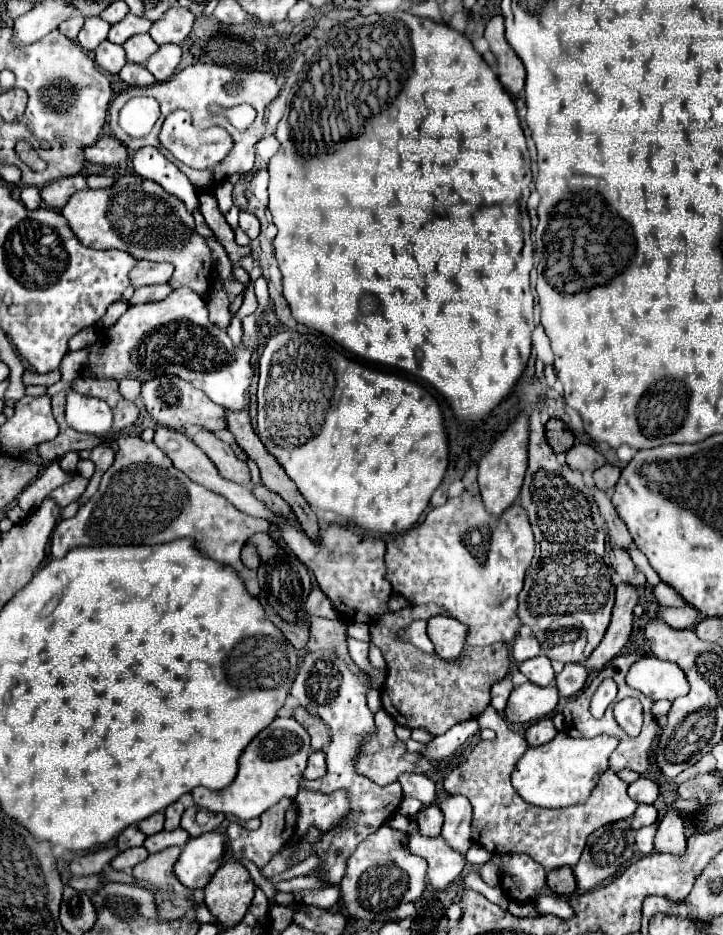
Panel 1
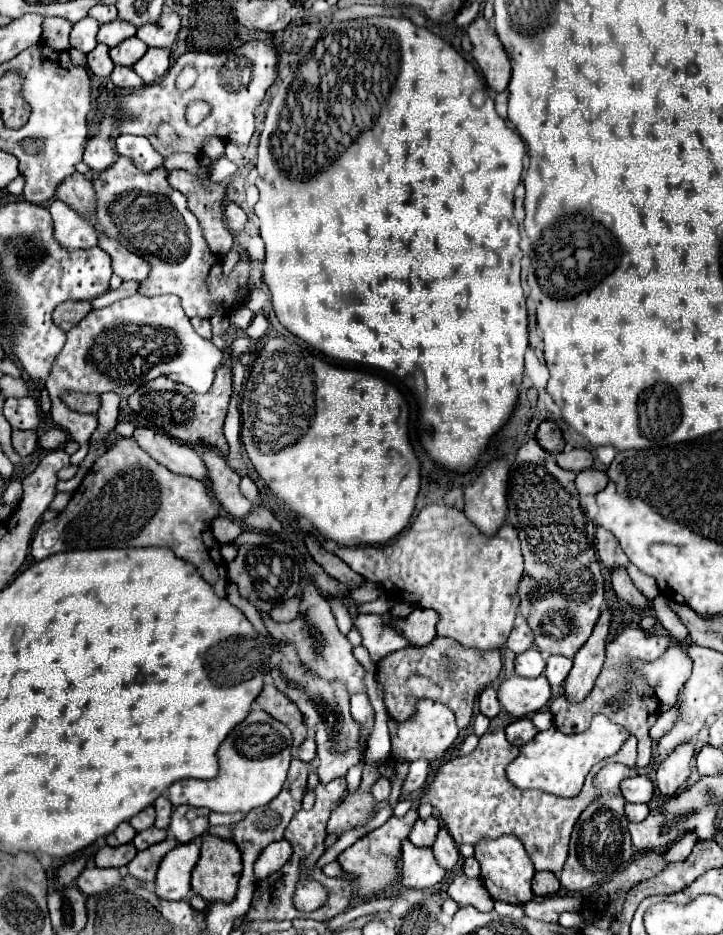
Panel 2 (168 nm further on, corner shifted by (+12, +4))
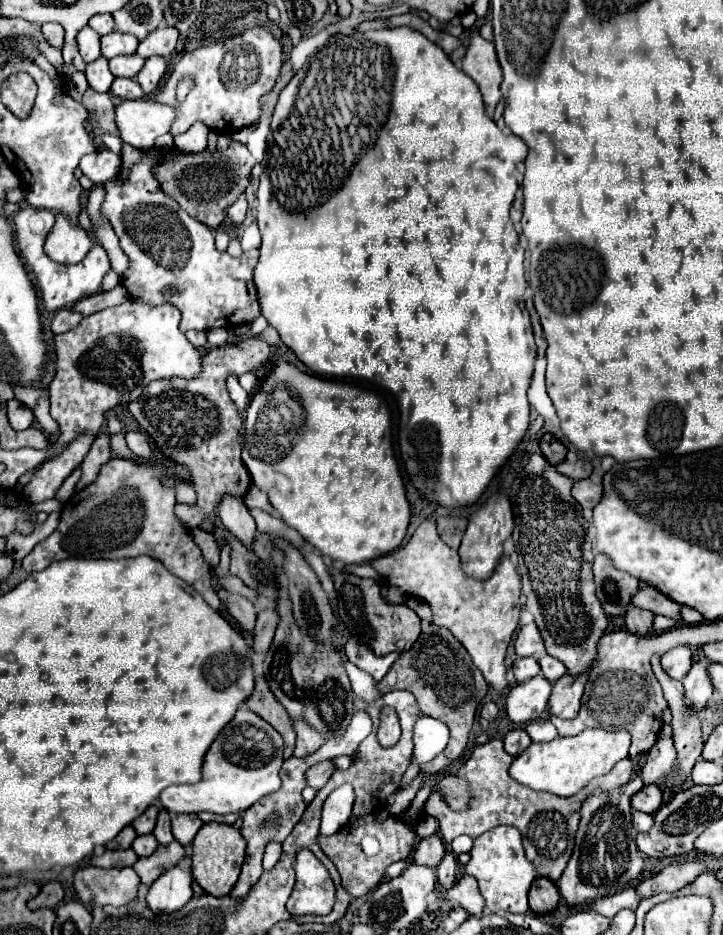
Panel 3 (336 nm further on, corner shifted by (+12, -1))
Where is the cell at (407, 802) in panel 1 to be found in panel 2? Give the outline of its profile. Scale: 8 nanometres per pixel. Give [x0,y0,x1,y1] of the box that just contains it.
[403,757,429,795]

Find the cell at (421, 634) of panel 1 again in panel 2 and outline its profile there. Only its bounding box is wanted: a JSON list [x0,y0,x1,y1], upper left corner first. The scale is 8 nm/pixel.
[355,613,409,665]

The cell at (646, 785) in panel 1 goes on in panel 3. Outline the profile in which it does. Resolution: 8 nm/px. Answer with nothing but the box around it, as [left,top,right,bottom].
[631,784,663,814]

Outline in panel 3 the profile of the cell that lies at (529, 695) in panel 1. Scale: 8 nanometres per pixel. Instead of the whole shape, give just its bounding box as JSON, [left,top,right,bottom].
[507,674,551,724]

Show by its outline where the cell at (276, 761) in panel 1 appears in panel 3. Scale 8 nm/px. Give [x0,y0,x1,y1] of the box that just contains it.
[161,706,283,814]

